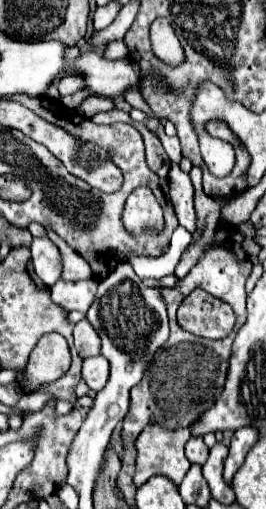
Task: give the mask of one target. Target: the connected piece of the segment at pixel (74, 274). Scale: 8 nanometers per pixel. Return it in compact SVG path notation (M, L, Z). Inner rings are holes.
M48 229L48 235L54 241L54 245L60 249L60 257L62 257L62 275L60 275L60 279L62 281L84 281L84 279L90 279L92 277L90 265L72 247L68 247L58 235L54 235L50 229Z

